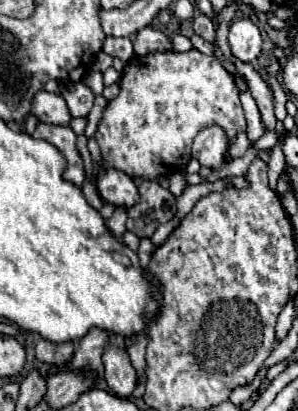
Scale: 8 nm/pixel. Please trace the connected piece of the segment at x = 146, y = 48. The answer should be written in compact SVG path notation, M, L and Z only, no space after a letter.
M149 25L133 33L131 41L133 41L133 49L137 55L147 55L151 51L171 51L169 37L163 31L157 31Z

